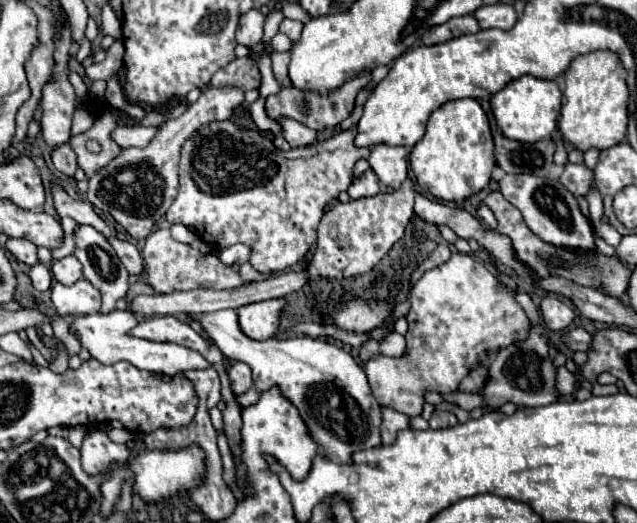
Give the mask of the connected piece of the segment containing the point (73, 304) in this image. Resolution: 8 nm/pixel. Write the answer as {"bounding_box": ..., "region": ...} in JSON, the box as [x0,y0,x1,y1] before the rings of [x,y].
{"bounding_box":[52,279,100,317],"region":[[[80,279],[70,287],[56,283],[52,287],[52,307],[62,317],[92,315],[100,311],[100,295],[98,289],[86,279]]]}

